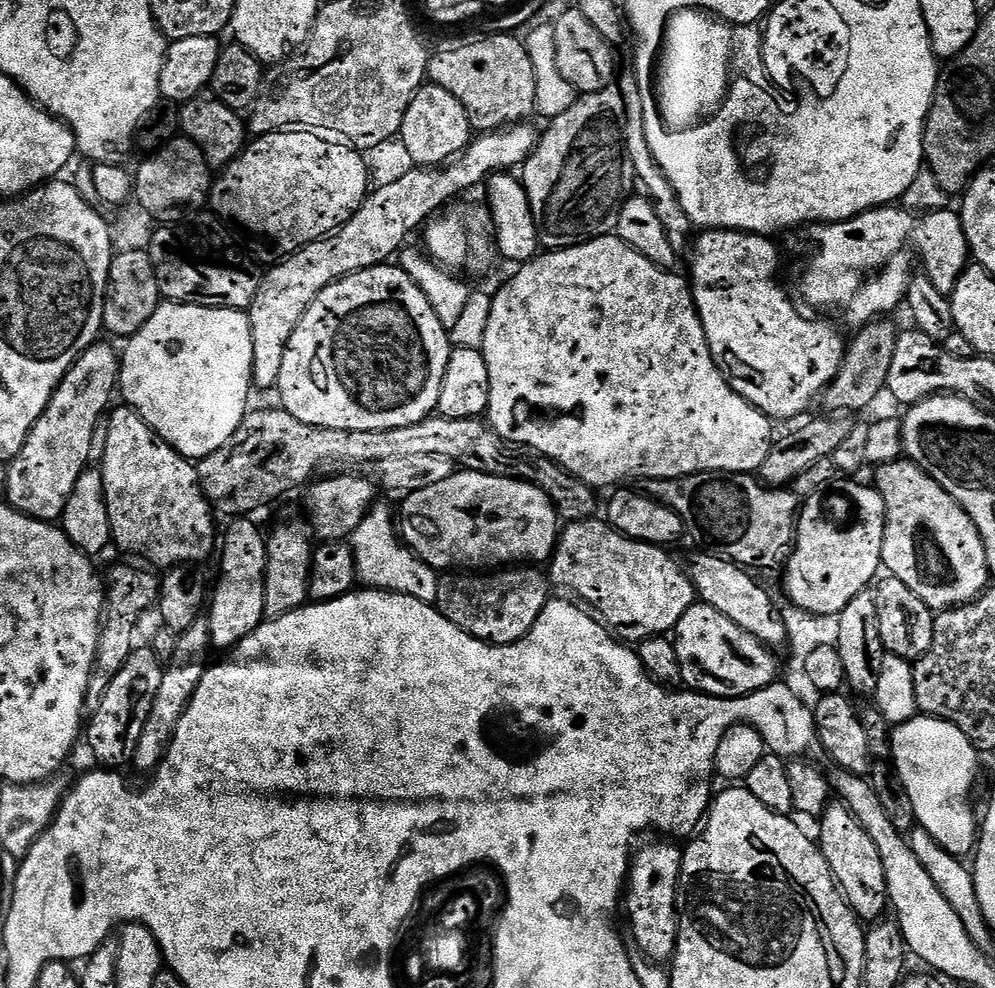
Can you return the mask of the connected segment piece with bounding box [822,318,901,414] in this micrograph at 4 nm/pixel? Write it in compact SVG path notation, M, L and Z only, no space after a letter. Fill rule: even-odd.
M877 318L870 323L863 325L860 332L847 345L844 353L844 361L838 370L838 374L832 383L824 389L822 401L829 408L832 414L852 414L848 412L860 412L863 408L868 408L876 399L880 392L885 391L890 365L894 359L894 348L898 346L898 338L901 329L896 328L896 324L889 318Z

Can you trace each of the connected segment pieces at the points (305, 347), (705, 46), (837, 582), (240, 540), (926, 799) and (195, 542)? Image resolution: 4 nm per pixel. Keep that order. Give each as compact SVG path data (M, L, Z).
M391 263L380 264L377 268L355 272L326 286L326 290L322 290L322 294L314 298L302 322L298 322L298 330L290 334L286 358L282 358L282 370L278 374L275 391L280 392L279 403L284 411L294 414L298 422L306 422L310 426L322 426L330 430L394 430L394 426L414 426L414 422L422 422L436 412L442 390L442 378L446 374L452 350L449 329L444 328L438 314L434 314L434 306L426 302L426 294L422 294L420 287L399 266L393 266Z
M703 10L678 12L668 21L658 56L660 85L656 92L660 95L659 115L669 129L690 128L720 107L730 87L728 67L734 61L730 42L732 32L724 20Z
M852 478L845 480L848 481L844 484L844 492L856 507L856 521L849 528L839 528L824 517L824 504L819 495L803 497L796 517L792 556L782 568L788 600L814 615L839 616L850 598L865 591L882 572L886 502L876 487L855 484Z
M236 518L228 529L223 529L222 543L218 548L220 556L220 577L210 592L206 604L206 615L210 622L210 638L213 649L235 649L241 640L246 639L266 617L266 562L268 561L268 541L252 518Z
M917 714L905 724L892 728L892 758L891 763L896 769L896 776L906 786L906 794L910 794L910 802L914 802L916 824L925 828L930 838L937 840L952 856L967 857L978 844L978 812L972 809L972 800L968 795L976 784L976 748L950 722L940 720L936 716Z
M119 407L107 413L106 454L98 465L110 518L111 543L124 552L145 556L149 565L160 570L199 565L199 560L217 551L218 528L216 532L217 517L204 495L197 465L179 456L135 410Z

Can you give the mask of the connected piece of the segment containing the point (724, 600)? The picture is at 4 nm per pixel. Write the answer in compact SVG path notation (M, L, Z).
M696 550L689 558L688 564L687 574L696 588L697 597L703 603L726 614L732 622L742 626L747 633L753 634L769 650L777 650L776 648L788 644L781 609L775 606L767 590L751 577L753 575L746 568L707 550Z

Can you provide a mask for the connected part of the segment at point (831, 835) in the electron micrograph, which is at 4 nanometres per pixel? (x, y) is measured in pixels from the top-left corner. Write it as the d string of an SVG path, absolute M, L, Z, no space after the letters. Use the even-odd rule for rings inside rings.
M843 802L829 803L823 816L819 817L818 824L820 853L830 866L832 877L836 879L836 887L844 896L844 901L861 921L875 922L881 919L889 907L889 902L886 874L882 870L882 858L878 858L878 846L874 846L870 834L862 830L852 811Z

